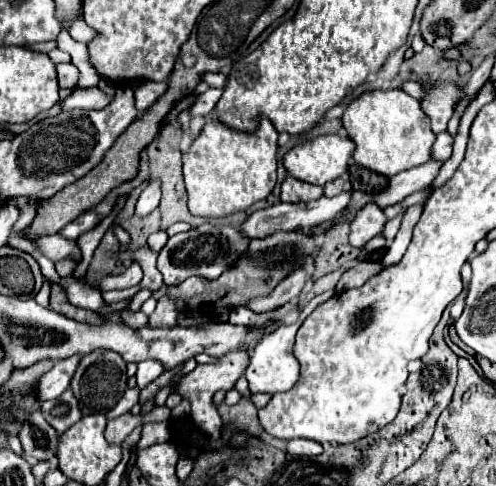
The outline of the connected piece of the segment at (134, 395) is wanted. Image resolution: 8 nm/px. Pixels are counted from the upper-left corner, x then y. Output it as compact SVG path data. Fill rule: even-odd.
M129 388L129 390L125 392L125 396L119 400L119 404L117 404L111 412L107 412L107 418L111 420L111 418L121 416L123 412L129 412L137 402L139 402L139 388Z

